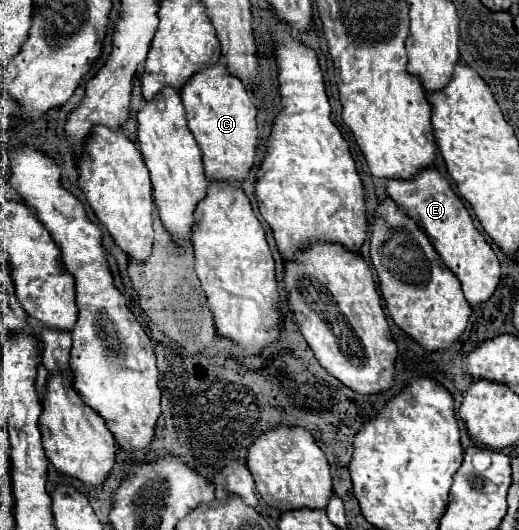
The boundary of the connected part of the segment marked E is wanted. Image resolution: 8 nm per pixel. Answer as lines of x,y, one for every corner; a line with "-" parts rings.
434,167
422,169
412,181
388,181
386,195
408,215
412,217
428,235
436,253
444,265
458,277
462,283
464,297
476,305
492,297
500,281
500,263
496,253
490,249
482,233
474,227
474,221
464,205
464,201
450,189
446,177
442,177

